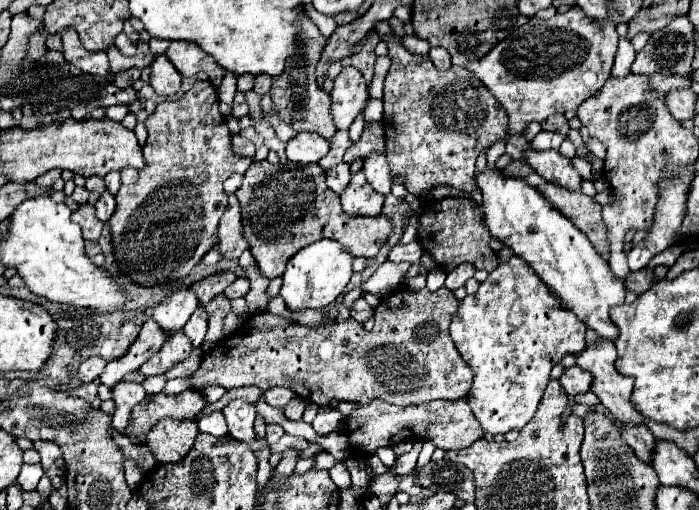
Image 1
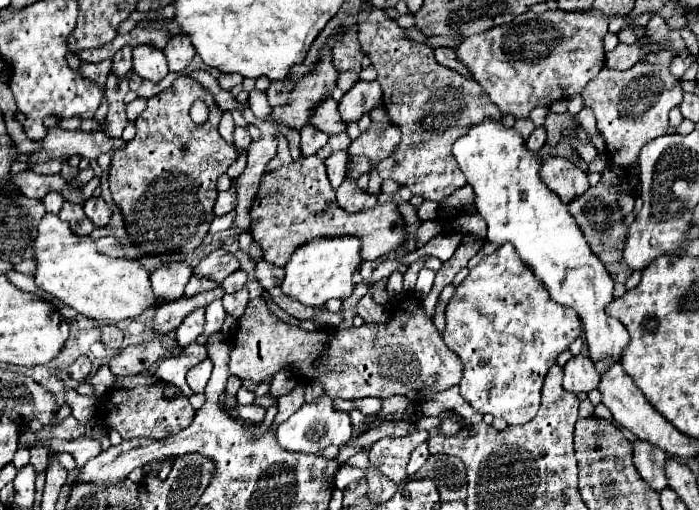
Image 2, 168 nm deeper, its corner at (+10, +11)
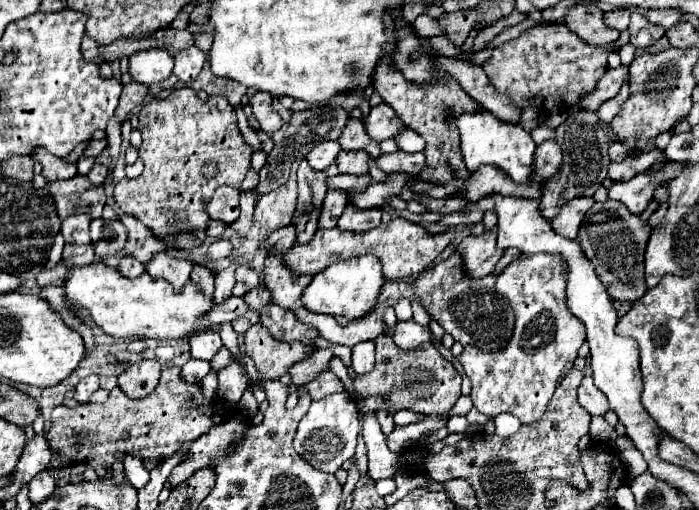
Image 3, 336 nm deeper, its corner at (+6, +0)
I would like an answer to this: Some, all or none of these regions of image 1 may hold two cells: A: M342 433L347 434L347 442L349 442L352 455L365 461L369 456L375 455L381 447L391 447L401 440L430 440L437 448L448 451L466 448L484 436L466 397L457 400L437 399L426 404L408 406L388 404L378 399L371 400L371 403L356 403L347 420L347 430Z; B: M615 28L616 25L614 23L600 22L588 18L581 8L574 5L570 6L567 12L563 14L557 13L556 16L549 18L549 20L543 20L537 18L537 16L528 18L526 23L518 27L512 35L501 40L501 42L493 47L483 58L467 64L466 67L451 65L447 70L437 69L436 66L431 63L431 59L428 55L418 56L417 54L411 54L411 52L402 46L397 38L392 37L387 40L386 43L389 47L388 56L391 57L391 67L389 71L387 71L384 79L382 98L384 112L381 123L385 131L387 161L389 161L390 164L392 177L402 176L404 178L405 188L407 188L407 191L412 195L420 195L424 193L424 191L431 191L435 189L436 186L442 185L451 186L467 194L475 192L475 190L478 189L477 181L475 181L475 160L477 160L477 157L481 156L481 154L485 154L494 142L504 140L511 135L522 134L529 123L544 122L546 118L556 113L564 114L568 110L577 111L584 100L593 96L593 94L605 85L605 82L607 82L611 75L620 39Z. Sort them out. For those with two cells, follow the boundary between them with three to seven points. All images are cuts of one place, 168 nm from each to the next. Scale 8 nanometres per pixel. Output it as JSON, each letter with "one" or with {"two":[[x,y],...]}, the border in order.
{"A":"one","B":{"two":[[465,67],[490,91],[505,110],[508,116],[507,136]]}}

